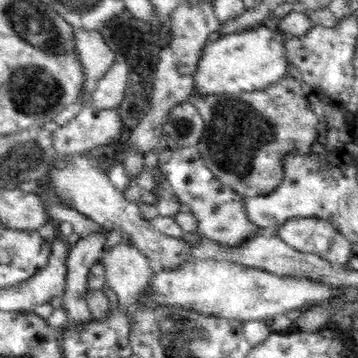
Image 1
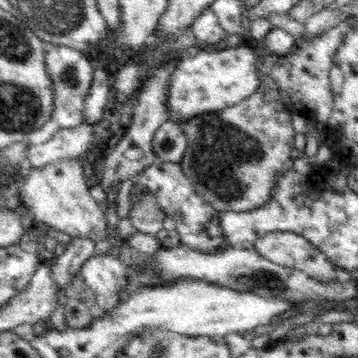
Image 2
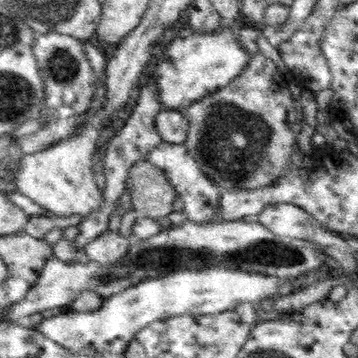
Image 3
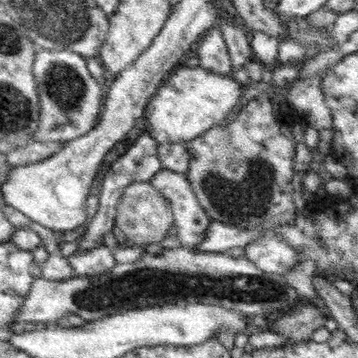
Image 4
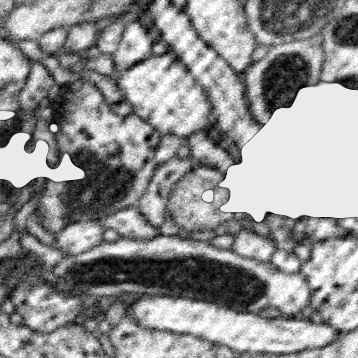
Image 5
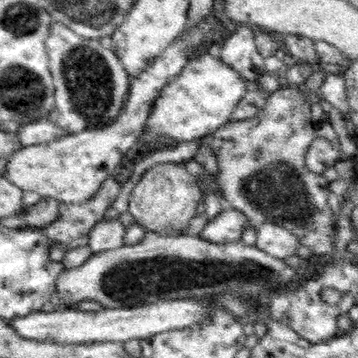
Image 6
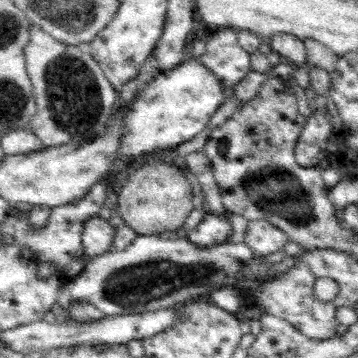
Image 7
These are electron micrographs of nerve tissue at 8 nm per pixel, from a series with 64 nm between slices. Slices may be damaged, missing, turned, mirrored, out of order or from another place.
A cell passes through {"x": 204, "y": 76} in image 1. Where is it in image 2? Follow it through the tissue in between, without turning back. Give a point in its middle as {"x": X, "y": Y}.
{"x": 213, "y": 81}

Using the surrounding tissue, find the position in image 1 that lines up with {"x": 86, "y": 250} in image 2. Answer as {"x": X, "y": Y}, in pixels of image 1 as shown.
{"x": 104, "y": 233}

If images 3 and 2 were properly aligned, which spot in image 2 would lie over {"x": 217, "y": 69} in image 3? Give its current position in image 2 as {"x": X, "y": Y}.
{"x": 220, "y": 92}

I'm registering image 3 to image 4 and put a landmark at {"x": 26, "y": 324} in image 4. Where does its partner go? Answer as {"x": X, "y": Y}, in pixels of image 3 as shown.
{"x": 43, "y": 309}

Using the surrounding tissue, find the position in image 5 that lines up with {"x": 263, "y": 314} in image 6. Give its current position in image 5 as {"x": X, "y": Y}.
{"x": 95, "y": 310}

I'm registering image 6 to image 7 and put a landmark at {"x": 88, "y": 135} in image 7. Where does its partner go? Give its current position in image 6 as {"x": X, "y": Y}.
{"x": 100, "y": 129}

